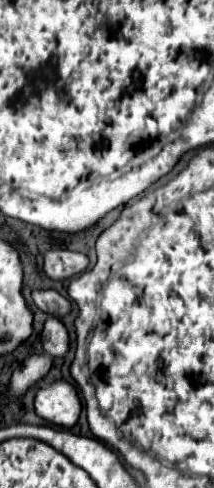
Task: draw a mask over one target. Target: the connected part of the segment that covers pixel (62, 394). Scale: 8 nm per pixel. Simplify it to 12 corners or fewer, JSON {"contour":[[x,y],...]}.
{"contour":[[57,380],[35,396],[35,412],[73,428],[81,416],[75,386]]}

